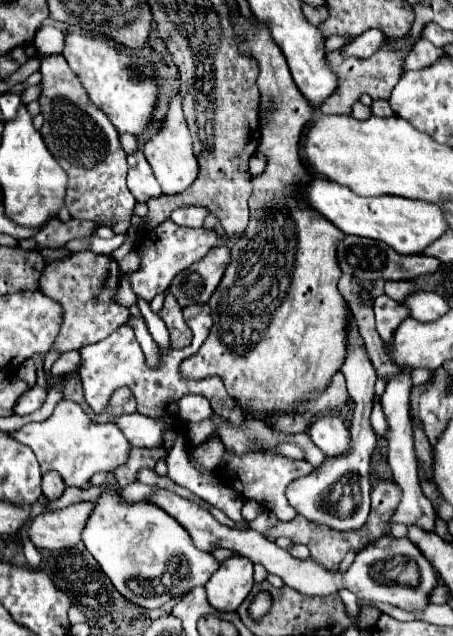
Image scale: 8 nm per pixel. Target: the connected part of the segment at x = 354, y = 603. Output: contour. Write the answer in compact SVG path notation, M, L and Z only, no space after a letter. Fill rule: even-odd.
M344 589L344 591L340 591L338 595L340 595L340 599L344 601L344 605L346 605L346 611L348 611L348 615L350 615L350 617L356 617L356 615L358 615L358 611L360 611L356 595L352 595L352 591L346 591L346 589Z

